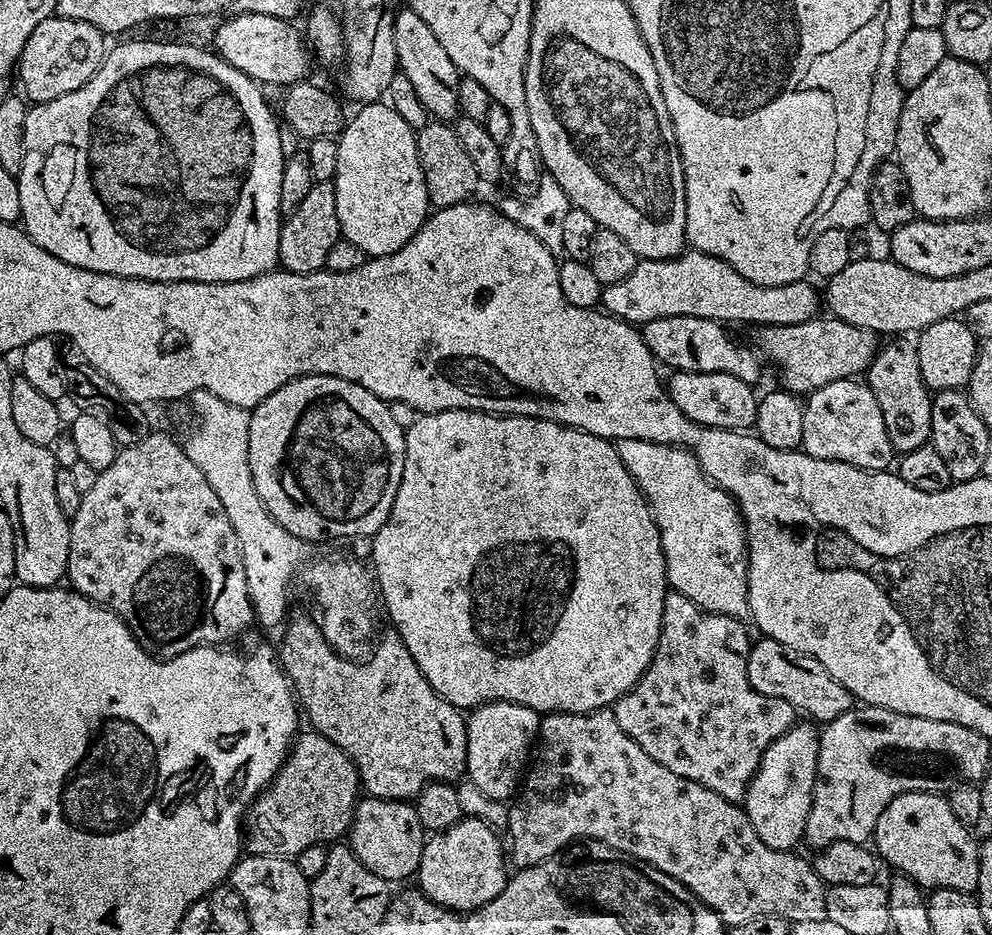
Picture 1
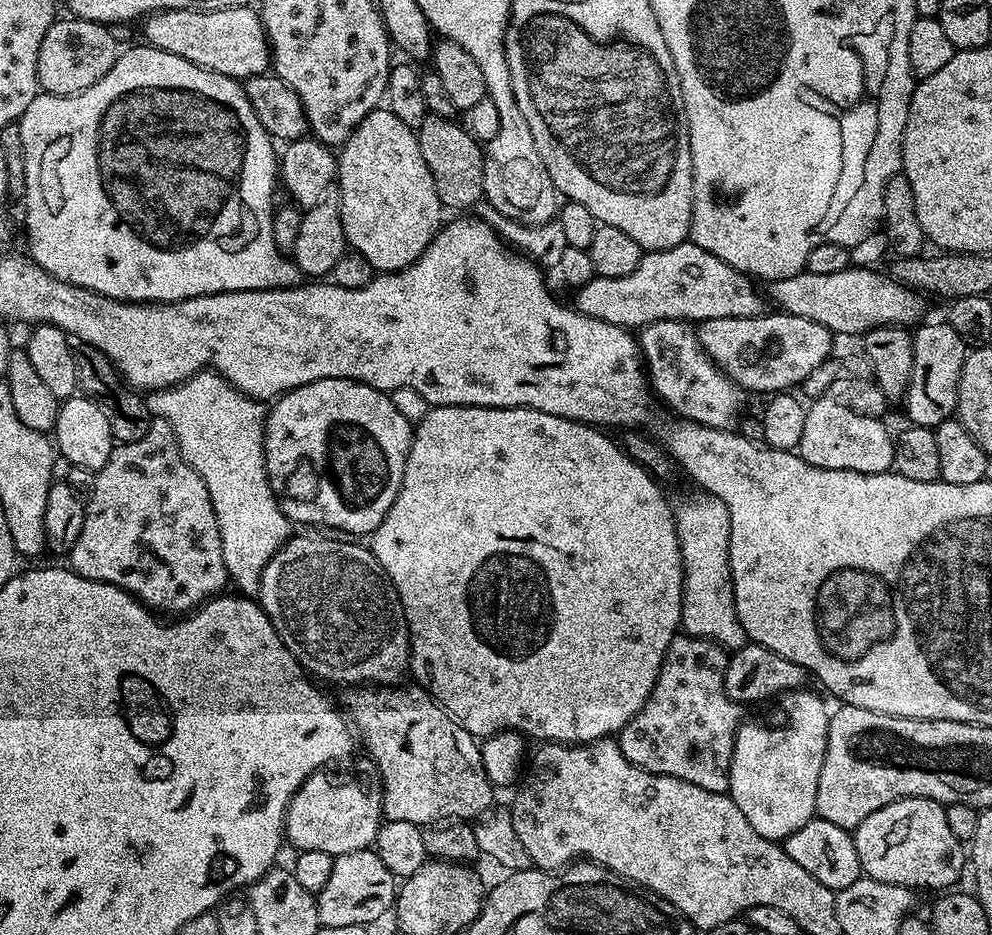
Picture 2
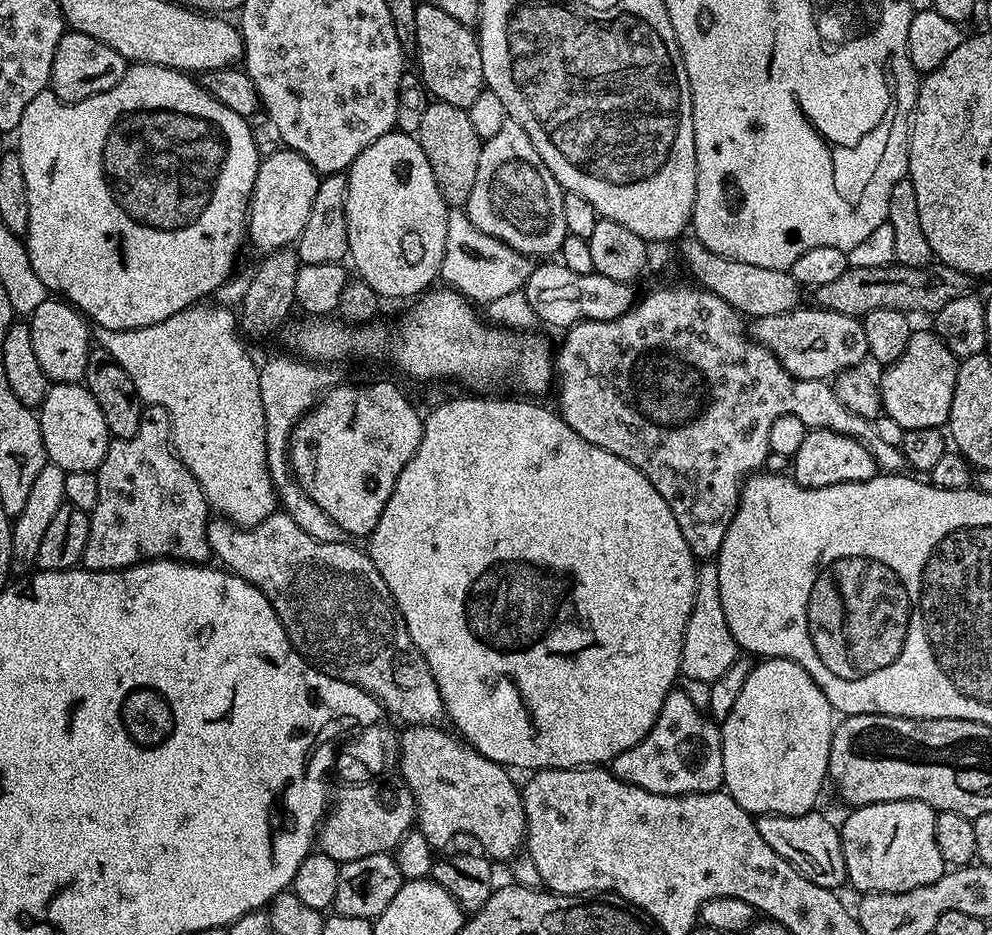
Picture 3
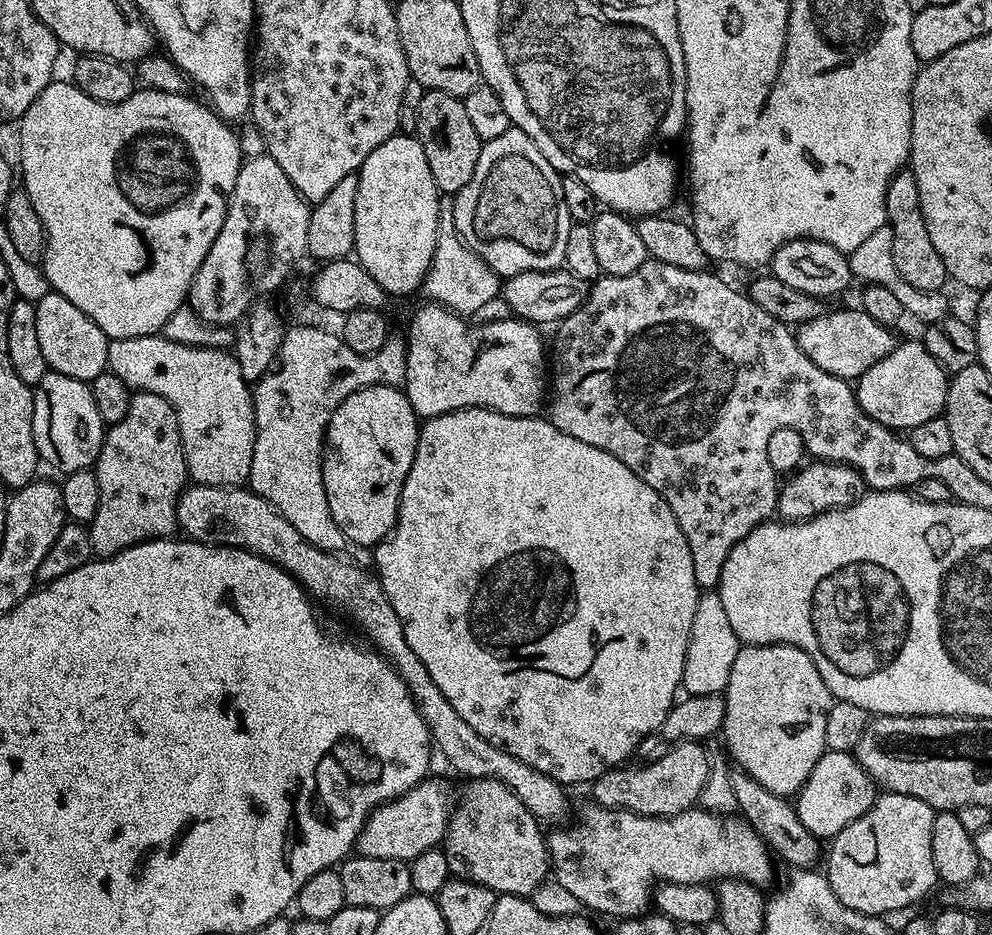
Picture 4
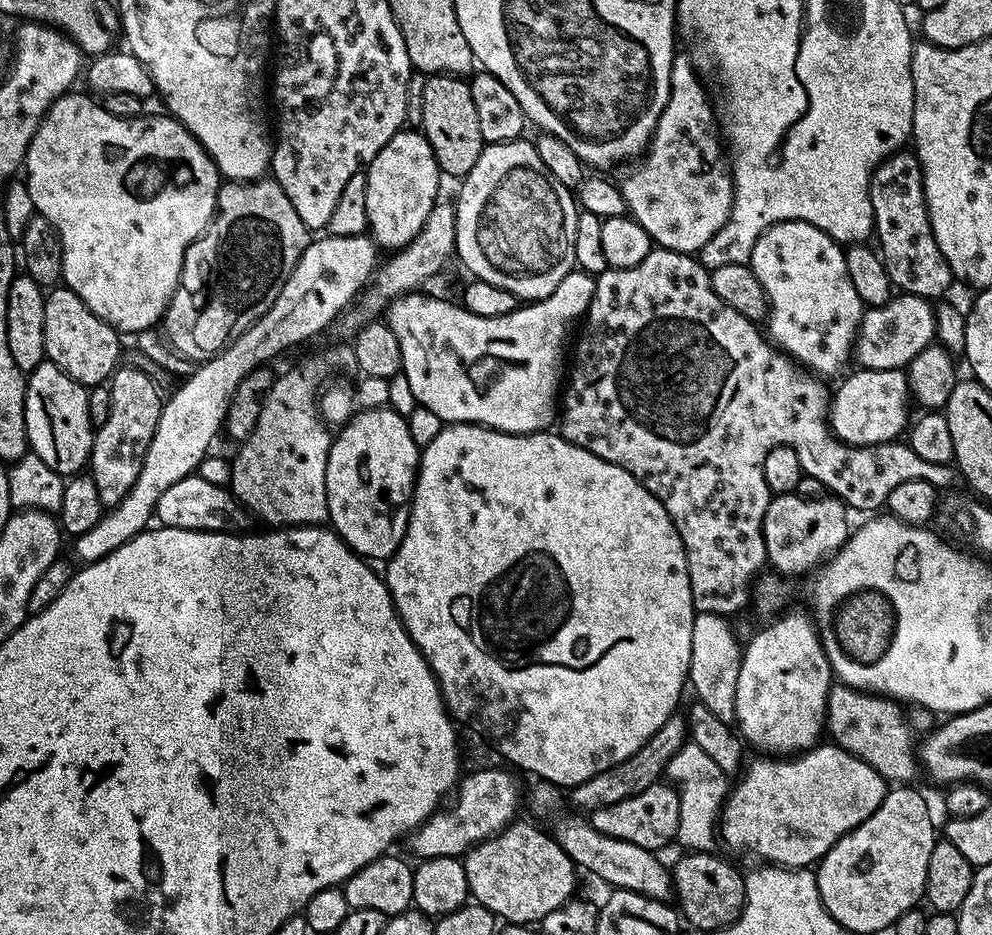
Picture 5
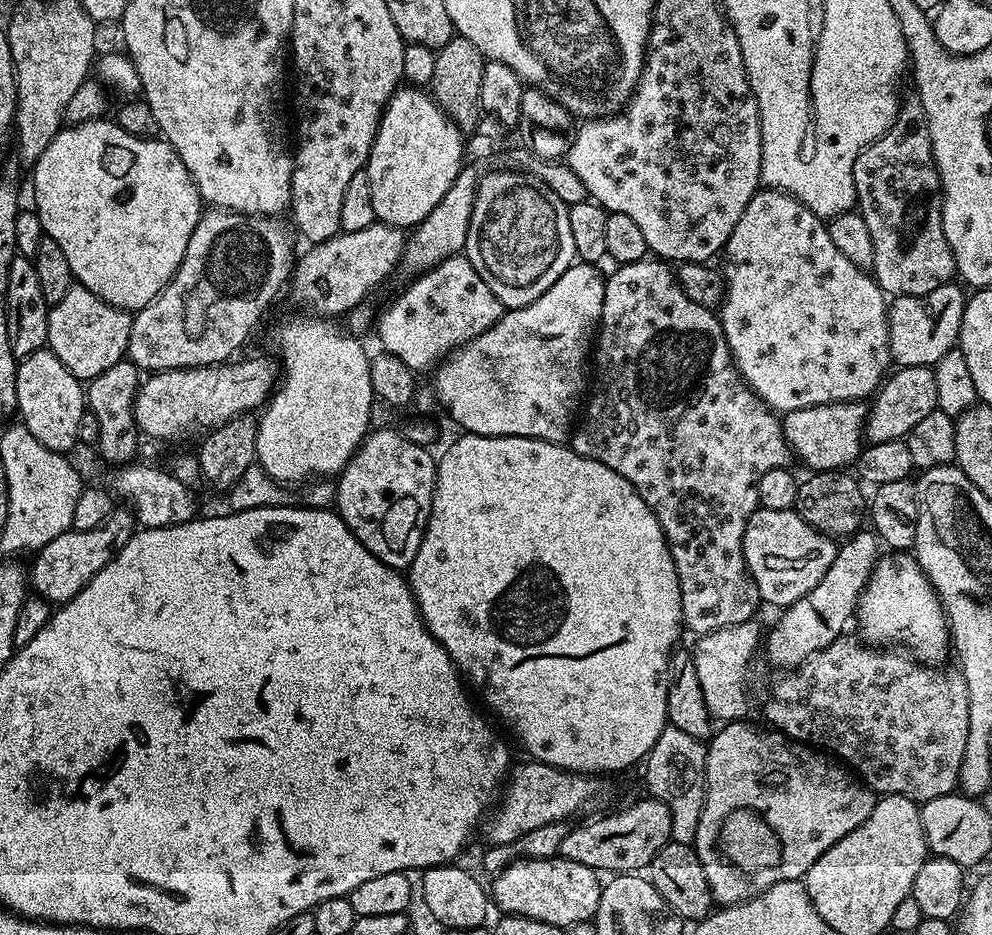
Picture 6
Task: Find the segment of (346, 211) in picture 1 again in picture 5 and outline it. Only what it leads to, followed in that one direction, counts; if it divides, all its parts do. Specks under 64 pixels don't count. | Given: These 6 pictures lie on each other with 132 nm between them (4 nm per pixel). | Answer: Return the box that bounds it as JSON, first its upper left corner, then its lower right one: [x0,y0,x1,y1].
[366,130,442,249]

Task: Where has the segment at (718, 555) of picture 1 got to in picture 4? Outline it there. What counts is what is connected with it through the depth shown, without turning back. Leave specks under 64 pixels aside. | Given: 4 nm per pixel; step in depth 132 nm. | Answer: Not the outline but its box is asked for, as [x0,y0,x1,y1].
[682,591,741,696]

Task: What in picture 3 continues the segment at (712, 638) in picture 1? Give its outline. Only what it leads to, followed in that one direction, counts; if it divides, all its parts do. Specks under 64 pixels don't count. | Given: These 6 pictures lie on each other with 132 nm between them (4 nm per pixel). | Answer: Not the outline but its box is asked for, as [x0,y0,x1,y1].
[610,692,724,796]

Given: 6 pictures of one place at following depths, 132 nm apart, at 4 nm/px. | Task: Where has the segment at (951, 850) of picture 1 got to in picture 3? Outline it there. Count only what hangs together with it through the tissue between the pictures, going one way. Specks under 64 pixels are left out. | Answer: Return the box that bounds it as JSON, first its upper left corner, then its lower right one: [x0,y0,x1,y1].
[839,800,946,894]

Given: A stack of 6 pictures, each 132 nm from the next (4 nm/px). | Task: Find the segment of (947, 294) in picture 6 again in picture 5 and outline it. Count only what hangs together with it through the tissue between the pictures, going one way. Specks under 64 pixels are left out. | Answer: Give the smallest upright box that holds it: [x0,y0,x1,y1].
[854,294,936,370]

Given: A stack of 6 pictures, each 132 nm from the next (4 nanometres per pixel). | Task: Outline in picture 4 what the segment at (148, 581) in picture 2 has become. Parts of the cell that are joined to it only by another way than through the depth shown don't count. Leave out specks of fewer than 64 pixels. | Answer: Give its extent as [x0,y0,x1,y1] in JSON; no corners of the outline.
[90,391,189,557]

